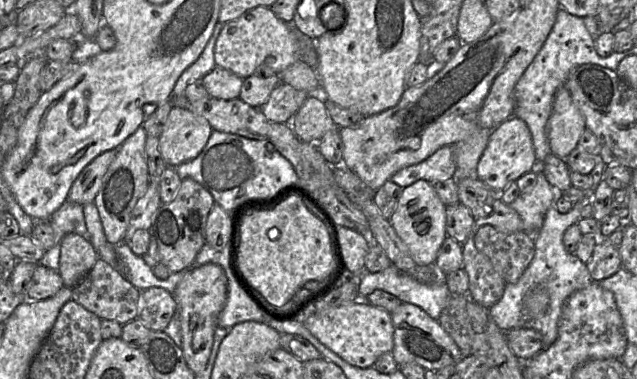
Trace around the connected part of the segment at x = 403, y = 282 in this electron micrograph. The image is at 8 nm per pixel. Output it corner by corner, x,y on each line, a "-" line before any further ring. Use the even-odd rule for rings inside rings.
391,264
383,271
364,275
359,287
359,299
366,300
374,290
384,290
402,302
420,307
431,318
438,320
451,296
444,276
445,274
435,267
434,281
420,283

